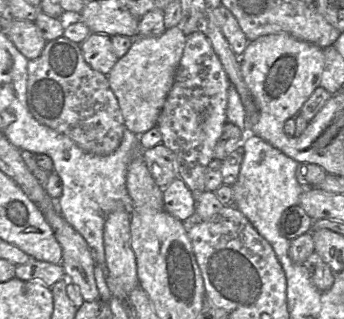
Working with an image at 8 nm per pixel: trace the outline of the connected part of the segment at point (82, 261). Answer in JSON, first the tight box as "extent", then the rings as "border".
{"extent":[41,205,99,301],"border":[[[58,205],[55,209],[43,209],[41,212],[61,246],[61,265],[65,276],[78,287],[84,301],[99,299],[94,277],[95,263],[88,244],[80,233],[64,219]]]}

